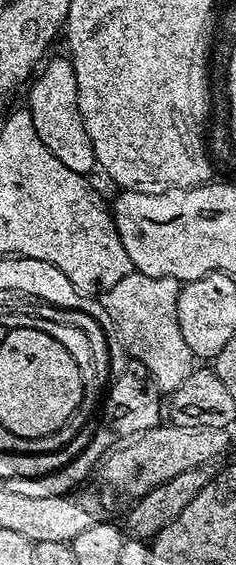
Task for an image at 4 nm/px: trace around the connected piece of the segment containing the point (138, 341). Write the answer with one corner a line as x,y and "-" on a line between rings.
131,273
120,277
112,289
105,292
105,318
110,327
120,333
120,341
131,360
143,362
163,392
173,393
196,370
196,357
180,333
176,313
180,284
172,277
148,277

